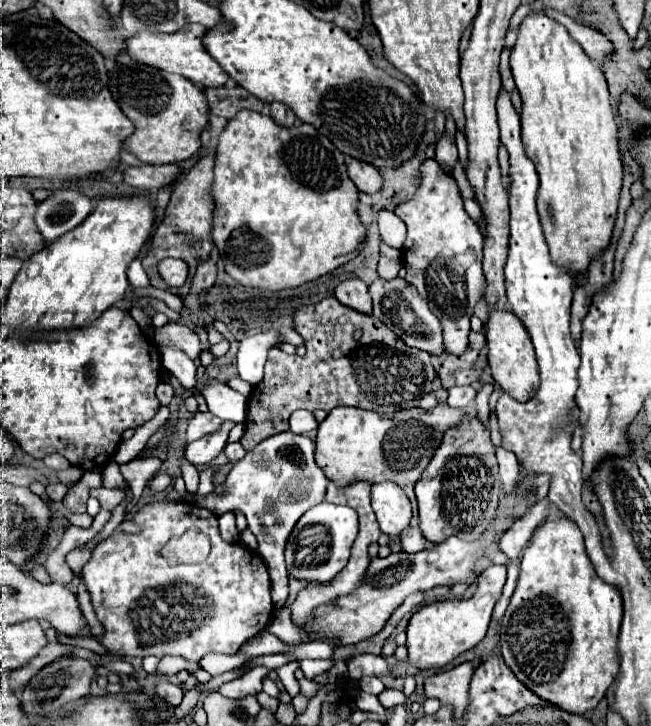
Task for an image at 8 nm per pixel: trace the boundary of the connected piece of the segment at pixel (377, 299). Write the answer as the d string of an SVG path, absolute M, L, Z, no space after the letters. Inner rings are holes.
M377 277L369 285L369 295L373 299L373 317L385 323L395 335L399 335L409 347L417 347L423 351L429 351L431 355L443 353L443 337L441 337L441 323L439 319L429 313L429 305L413 285L409 285L405 279L395 277L395 279L381 279Z

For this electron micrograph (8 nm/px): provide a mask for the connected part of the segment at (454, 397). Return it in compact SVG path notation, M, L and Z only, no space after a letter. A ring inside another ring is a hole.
M473 385L451 387L451 389L449 389L447 403L449 403L449 405L453 405L453 407L467 407L467 405L471 405L471 403L473 403L475 393L477 393L477 387L473 387Z

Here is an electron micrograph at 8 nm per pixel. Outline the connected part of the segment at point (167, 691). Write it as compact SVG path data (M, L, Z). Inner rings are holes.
M159 679L159 681L157 681L155 693L157 693L159 697L167 699L167 701L173 703L173 705L179 705L179 703L181 703L181 697L183 697L181 687L175 685L175 683L171 683L171 681L167 681L167 679Z

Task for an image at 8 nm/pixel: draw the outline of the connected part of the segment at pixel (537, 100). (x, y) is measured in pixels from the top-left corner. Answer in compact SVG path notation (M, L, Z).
M531 9L517 29L517 41L511 49L511 71L515 85L523 99L521 109L521 135L527 157L533 161L539 173L537 211L557 263L565 263L571 275L585 273L585 263L593 259L597 251L605 249L613 231L617 201L621 191L621 153L617 151L617 117L611 107L611 95L607 89L601 67L581 49L581 45L569 35L569 31L547 15L543 9Z

